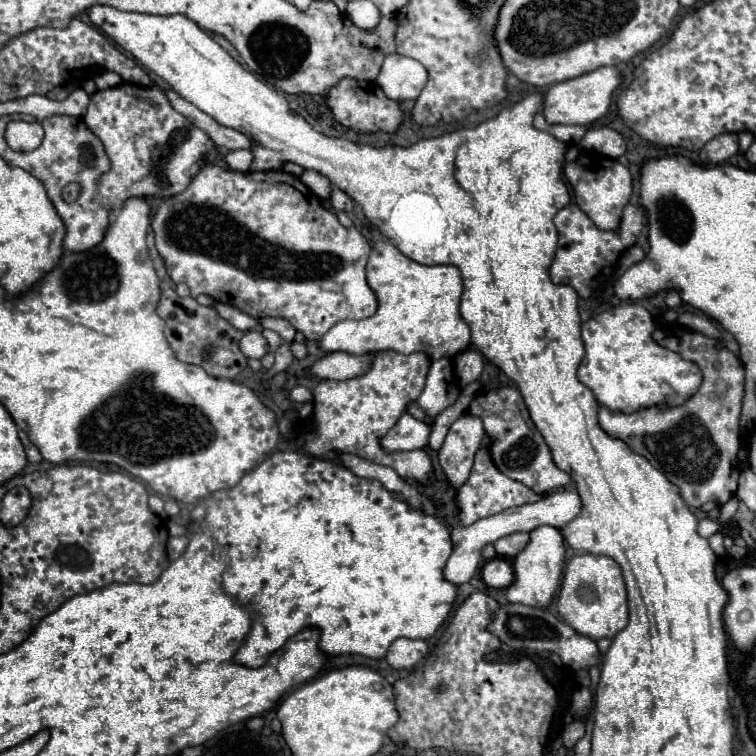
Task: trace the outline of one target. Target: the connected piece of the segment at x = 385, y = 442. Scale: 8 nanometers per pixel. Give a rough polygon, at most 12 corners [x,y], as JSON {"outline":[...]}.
{"outline":[[404,413],[380,439],[386,453],[428,445],[430,427]]}

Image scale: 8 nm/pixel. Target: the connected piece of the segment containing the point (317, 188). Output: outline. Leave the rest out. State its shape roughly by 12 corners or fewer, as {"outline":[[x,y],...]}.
{"outline":[[304,171],[300,181],[318,197],[328,199],[330,181],[316,171]]}

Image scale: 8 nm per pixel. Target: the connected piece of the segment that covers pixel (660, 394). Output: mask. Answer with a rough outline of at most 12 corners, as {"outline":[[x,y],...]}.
{"outline":[[642,305],[582,325],[578,379],[622,413],[680,405],[700,369]]}

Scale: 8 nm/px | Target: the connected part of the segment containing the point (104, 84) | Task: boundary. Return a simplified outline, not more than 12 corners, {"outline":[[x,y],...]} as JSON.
{"outline":[[116,73],[96,75],[98,89],[110,89],[120,83]]}

